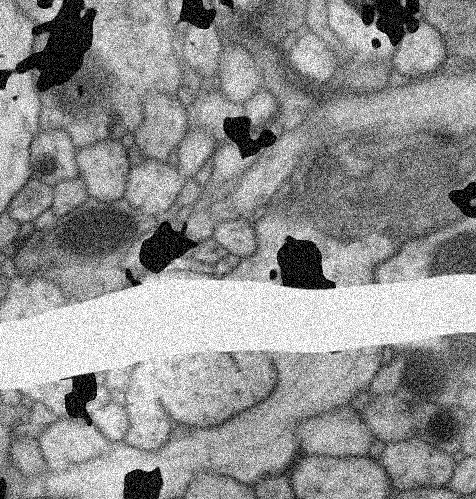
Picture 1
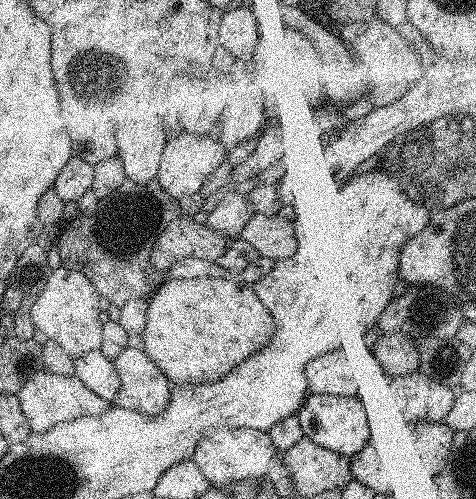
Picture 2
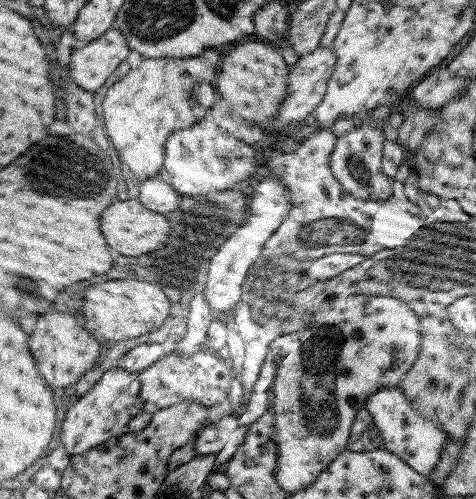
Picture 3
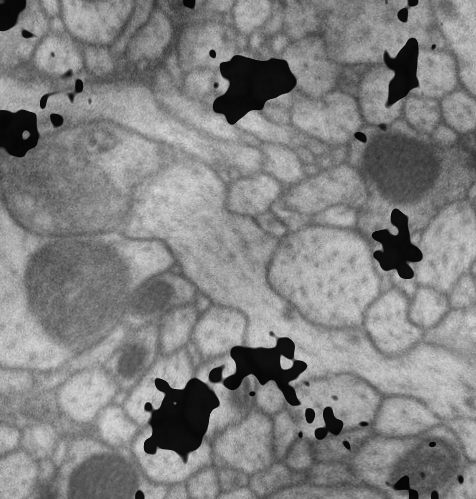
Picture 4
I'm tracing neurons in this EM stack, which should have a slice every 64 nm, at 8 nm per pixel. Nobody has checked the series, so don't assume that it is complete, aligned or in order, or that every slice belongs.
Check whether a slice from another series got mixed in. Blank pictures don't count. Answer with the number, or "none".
3

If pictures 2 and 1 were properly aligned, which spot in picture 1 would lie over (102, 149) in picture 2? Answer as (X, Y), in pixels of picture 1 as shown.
(64, 169)

